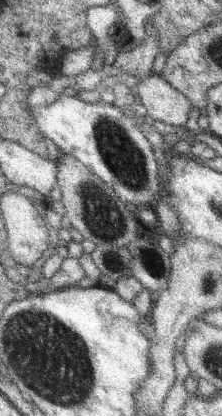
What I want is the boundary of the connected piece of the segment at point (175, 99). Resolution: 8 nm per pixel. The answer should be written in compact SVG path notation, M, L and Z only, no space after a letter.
M152 73L151 76L140 81L135 95L136 102L142 104L154 120L184 127L193 107L189 96L174 88L160 74Z

